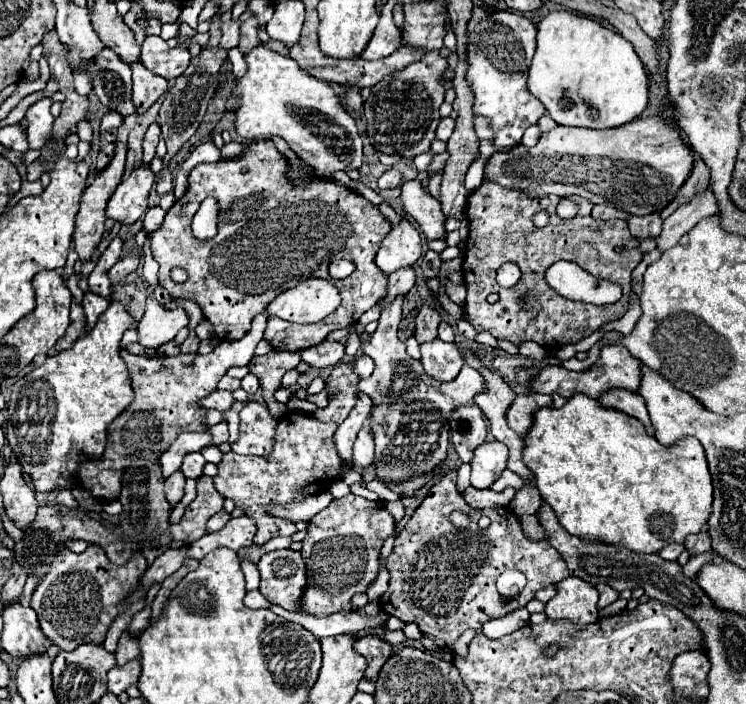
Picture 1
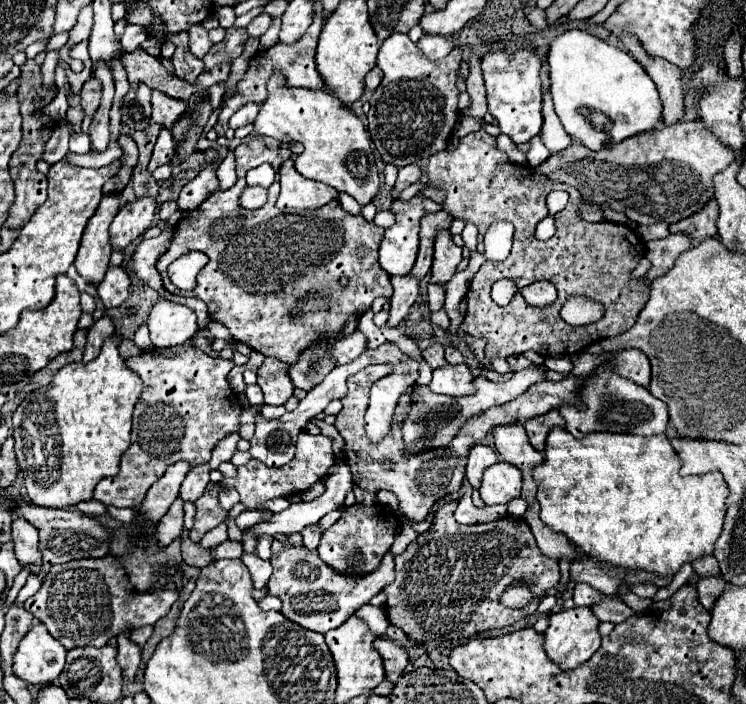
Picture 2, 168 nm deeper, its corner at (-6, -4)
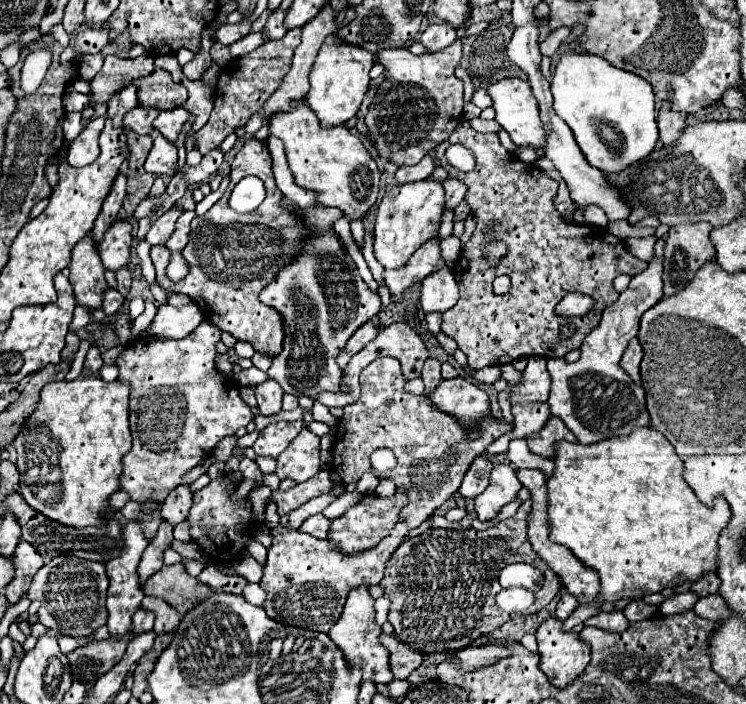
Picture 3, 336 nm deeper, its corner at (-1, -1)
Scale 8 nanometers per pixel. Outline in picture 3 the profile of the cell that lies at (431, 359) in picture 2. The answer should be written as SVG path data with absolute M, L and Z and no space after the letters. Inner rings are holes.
M429 357L429 359L425 361L425 367L423 367L421 377L423 377L423 381L425 381L425 389L427 389L425 395L429 395L431 389L435 389L435 385L437 385L439 379L441 379L441 361Z

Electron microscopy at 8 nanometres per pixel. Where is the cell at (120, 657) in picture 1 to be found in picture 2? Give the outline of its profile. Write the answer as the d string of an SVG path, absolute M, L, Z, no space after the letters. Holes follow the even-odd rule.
M152 626L134 628L134 630L132 630L132 634L130 634L130 636L132 636L132 642L136 642L138 646L144 646L144 642L146 642L146 640L148 640L148 636L152 634L152 630L154 630Z

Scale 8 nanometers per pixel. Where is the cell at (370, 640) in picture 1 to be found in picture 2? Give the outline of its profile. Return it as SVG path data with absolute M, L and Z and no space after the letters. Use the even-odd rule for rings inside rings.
M376 638L374 646L384 660L386 680L396 682L404 674L404 668L408 666L408 652L402 646L398 646L396 642L386 640L386 638Z

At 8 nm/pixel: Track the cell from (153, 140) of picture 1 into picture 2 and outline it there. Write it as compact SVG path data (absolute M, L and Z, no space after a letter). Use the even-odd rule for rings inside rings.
M162 128L160 130L160 136L158 136L158 142L154 146L154 154L152 154L152 160L148 164L148 170L154 172L158 166L164 166L164 164L170 164L172 158L176 154L176 144L172 140L172 134L170 130Z

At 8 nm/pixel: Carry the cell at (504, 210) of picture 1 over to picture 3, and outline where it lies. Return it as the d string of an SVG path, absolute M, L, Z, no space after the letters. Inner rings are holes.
M463 121L447 141L437 145L435 157L449 177L455 177L467 185L465 201L477 221L477 227L457 261L461 297L455 307L443 313L441 325L441 329L455 339L459 349L467 355L469 367L483 369L487 365L505 365L523 355L543 355L545 359L565 357L571 349L579 349L591 329L599 325L599 315L603 309L619 299L619 293L613 289L613 279L621 273L641 273L647 263L633 257L625 249L625 243L619 237L613 237L607 229L565 223L553 203L557 195L557 181L537 165L525 165L507 152L497 133L477 133L467 121ZM451 143L461 143L475 155L473 171L461 173L445 161L443 151ZM489 221L499 223L495 237L507 245L505 257L495 267L489 265L487 259L479 257L485 245L481 227ZM501 273L511 277L511 291L505 295L495 295L491 283ZM569 291L591 295L595 299L595 309L585 318L576 318L573 337L561 339L561 327L571 319L557 317L555 305Z

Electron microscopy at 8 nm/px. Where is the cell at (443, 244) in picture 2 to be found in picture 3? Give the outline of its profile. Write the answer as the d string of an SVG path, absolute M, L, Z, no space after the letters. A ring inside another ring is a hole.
M441 267L439 271L427 275L421 287L421 307L425 313L429 311L447 311L459 299L459 287L451 267Z

